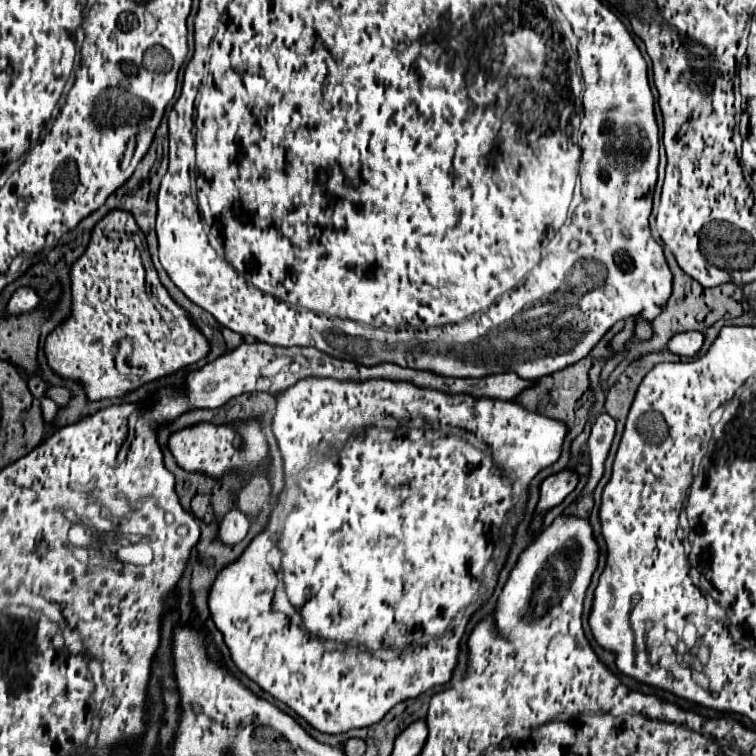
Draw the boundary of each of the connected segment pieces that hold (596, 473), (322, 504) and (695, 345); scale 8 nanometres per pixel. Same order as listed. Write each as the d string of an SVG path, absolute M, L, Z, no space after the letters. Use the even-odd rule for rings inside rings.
M602 413L594 427L587 442L587 453L591 465L591 471L588 475L588 481L581 492L581 496L586 496L593 493L597 484L601 480L604 473L605 458L612 445L612 437L614 437L614 429L616 423L612 421L612 417L608 417L608 413Z
M310 377L286 389L284 395L278 395L272 431L284 457L284 491L269 516L266 531L248 545L238 561L224 567L224 573L218 573L208 597L212 619L216 619L216 627L224 635L238 669L258 683L262 691L294 709L314 729L322 733L344 733L374 725L396 703L450 681L458 657L458 643L468 623L468 607L472 615L488 597L488 593L474 595L478 593L480 573L494 551L490 527L504 523L506 513L512 509L512 487L516 483L526 487L538 471L560 457L566 425L538 413L528 413L514 401L448 395L418 389L404 381L354 383ZM386 417L402 423L422 417L426 425L398 431L396 435L374 429L376 421ZM444 427L458 427L464 433L458 437L446 435ZM328 431L350 433L350 441L336 457L324 455L322 449L318 449L318 443ZM470 437L476 437L488 447L496 469L484 455L484 449L480 449L478 443L474 445ZM278 533L280 549L284 551L282 569L286 595L292 605L374 605L372 625L348 625L348 639L344 639L344 627L340 629L340 625L336 625L334 629L336 641L346 641L354 647L366 645L362 663L344 665L346 671L328 671L330 655L326 649L320 649L320 641L324 643L326 639L320 631L314 635L312 631L290 625L288 617L284 617L284 621L272 617L272 591L278 581L272 565L266 563L266 555L272 547L278 547ZM424 635L432 637L426 645L422 645L420 639ZM370 649L396 649L398 655L382 661L382 657L376 657Z
M688 331L688 333L678 333L676 337L672 337L672 341L668 341L668 351L676 353L676 355L686 355L692 357L700 351L704 341L704 335L698 331Z

